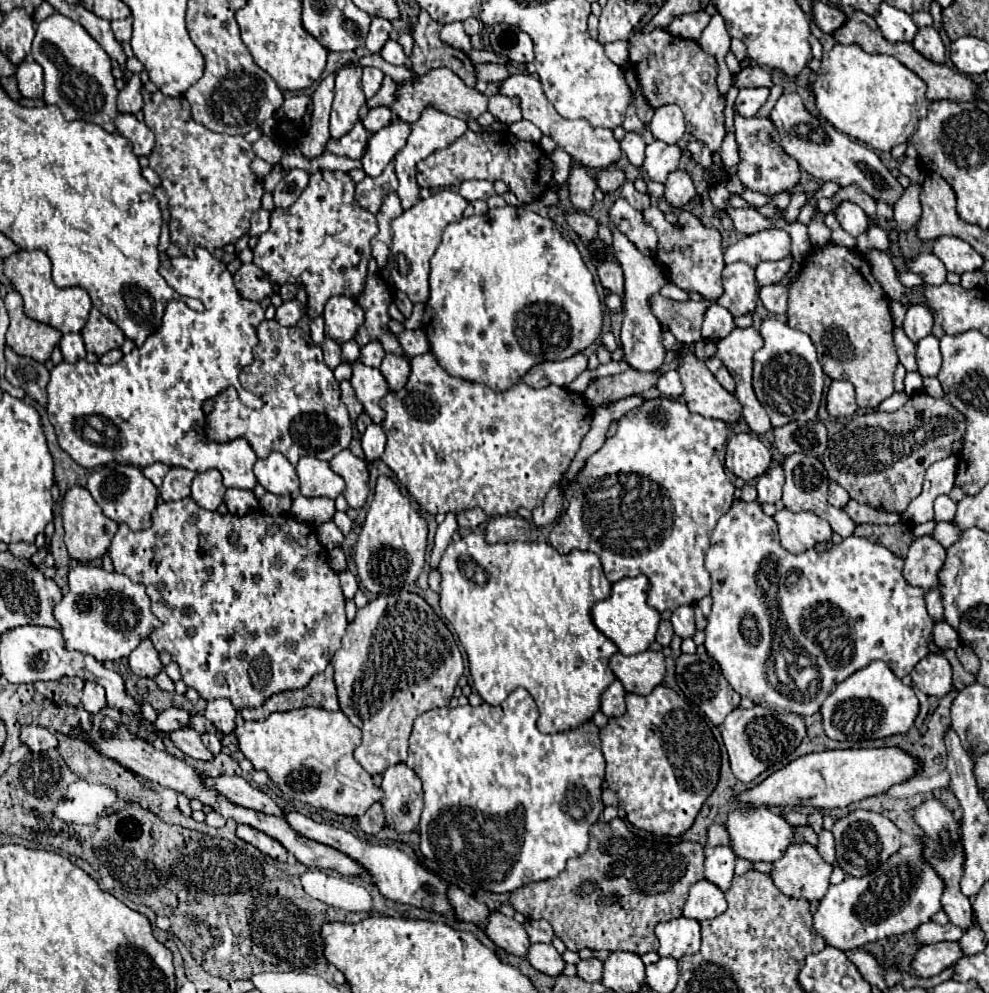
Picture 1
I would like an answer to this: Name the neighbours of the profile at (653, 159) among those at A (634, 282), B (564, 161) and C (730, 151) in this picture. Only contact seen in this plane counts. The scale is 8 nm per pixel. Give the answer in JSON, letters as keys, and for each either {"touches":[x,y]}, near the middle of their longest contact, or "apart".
{"A":"apart","B":"apart","C":"apart"}

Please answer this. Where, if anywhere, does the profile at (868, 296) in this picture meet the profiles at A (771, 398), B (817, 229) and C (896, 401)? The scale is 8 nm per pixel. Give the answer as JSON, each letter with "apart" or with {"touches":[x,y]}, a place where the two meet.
{"A":{"touches":[812,343]},"B":{"touches":[823,243]},"C":{"touches":[882,400]}}

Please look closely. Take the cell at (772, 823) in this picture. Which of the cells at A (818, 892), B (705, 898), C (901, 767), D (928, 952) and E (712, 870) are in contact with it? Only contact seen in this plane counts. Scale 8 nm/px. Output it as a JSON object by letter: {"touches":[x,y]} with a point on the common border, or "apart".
{"A":{"touches":[783,853]},"B":"apart","C":{"touches":[757,806]},"D":"apart","E":{"touches":[733,852]}}

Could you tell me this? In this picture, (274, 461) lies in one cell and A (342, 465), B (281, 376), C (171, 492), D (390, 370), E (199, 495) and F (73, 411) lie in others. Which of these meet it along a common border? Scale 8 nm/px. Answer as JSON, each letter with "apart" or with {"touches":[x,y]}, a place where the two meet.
{"A":"apart","B":{"touches":[282,455]},"C":"apart","D":"apart","E":"apart","F":{"touches":[254,472]}}

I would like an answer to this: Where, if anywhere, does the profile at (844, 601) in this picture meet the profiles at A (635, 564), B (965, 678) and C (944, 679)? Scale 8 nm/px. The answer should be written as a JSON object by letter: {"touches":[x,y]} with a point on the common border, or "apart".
{"A":{"touches":[710,547]},"B":{"touches":[928,644]},"C":{"touches":[918,662]}}

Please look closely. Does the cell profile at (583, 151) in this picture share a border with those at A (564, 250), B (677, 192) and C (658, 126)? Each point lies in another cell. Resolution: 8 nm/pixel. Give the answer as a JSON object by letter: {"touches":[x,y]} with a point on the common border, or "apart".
{"A":"apart","B":"apart","C":"apart"}

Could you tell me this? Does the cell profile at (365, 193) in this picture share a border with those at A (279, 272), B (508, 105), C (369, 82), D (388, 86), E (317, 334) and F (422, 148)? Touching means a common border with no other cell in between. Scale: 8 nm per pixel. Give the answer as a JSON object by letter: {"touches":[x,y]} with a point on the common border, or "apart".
{"A":{"touches":[359,205]},"B":"apart","C":"apart","D":"apart","E":"apart","F":{"touches":[395,176]}}

